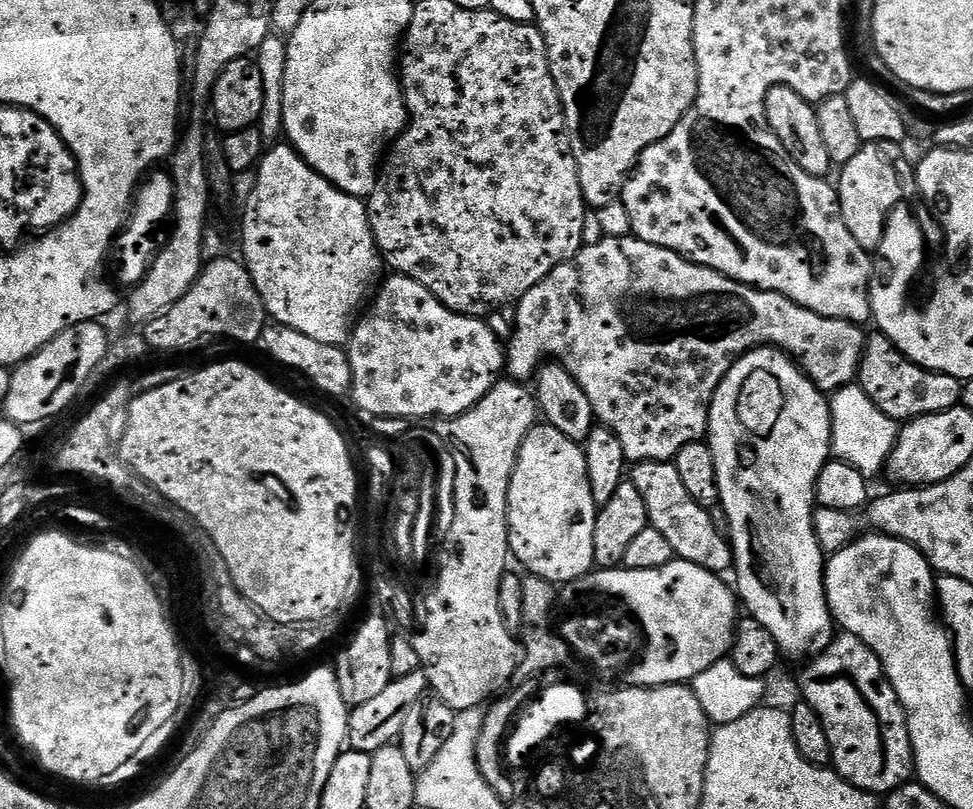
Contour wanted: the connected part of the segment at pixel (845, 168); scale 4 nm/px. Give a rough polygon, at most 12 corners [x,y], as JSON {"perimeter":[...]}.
{"perimeter":[[864,142],[839,169],[846,230],[870,254],[918,192],[894,142]]}

